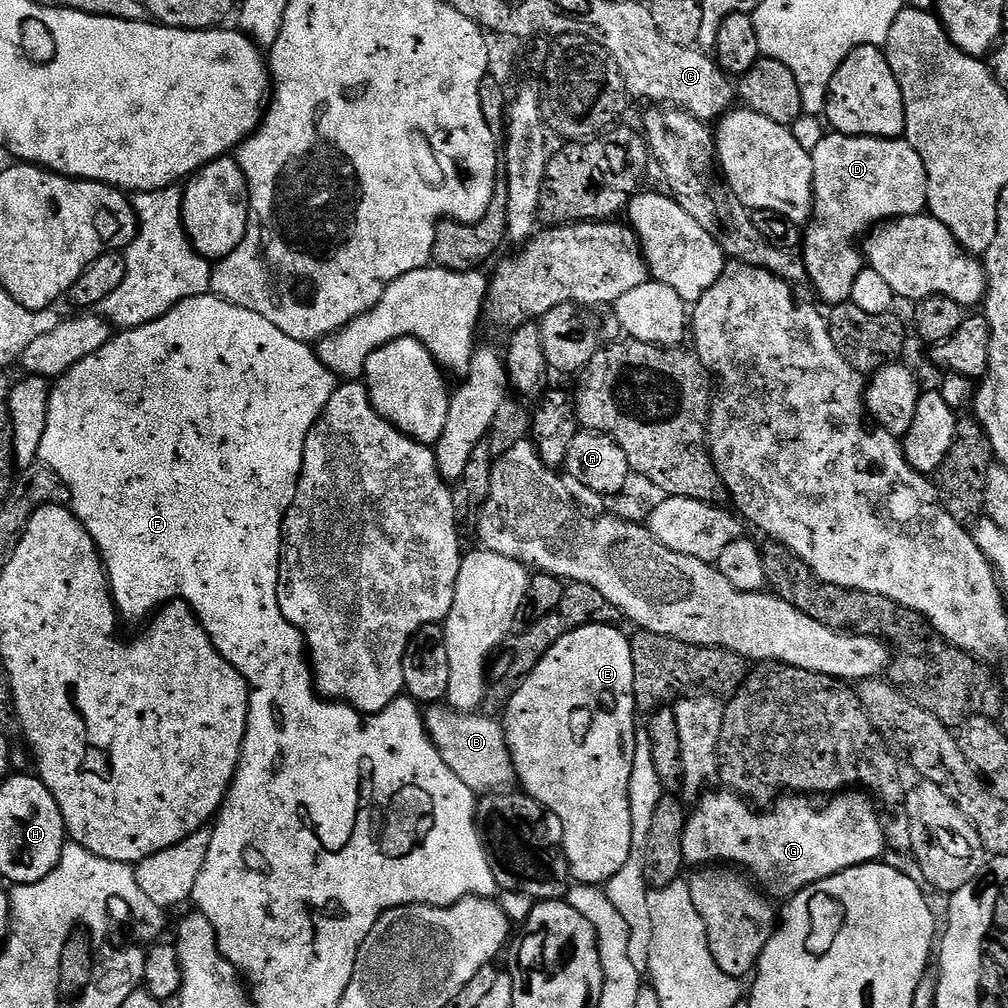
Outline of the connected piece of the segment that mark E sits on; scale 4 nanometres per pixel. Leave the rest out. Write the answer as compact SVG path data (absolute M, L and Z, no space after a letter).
M595 624L574 630L566 634L553 646L550 651L534 666L534 670L521 682L518 691L509 698L502 712L504 733L508 739L508 749L516 767L517 781L522 785L523 791L538 801L545 813L556 815L560 823L560 832L564 835L562 851L568 859L568 870L571 879L580 886L604 886L622 866L628 864L630 850L632 849L632 823L630 822L630 774L634 762L634 734L638 727L637 706L634 698L634 658L632 657L632 642L627 635L620 633L619 627L610 624Z

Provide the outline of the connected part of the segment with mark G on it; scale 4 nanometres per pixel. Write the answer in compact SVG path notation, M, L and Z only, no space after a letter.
M845 790L833 795L829 799L832 801L822 805L821 808L815 808L808 801L811 799L807 795L785 794L771 805L770 810L753 810L749 801L737 796L734 792L712 791L705 791L695 801L696 809L693 812L691 809L684 821L682 854L685 865L739 866L769 897L797 896L803 888L809 888L811 884L816 884L819 880L825 880L851 868L859 868L862 864L879 861L883 857L880 855L883 854L884 848L886 849L885 821L883 819L880 821L873 797L863 791Z

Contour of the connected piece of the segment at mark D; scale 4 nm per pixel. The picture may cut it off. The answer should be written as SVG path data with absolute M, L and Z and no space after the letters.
M827 134L811 149L814 166L812 183L812 207L814 219L807 225L802 236L802 255L808 284L828 306L851 301L854 278L862 267L862 252L858 241L869 230L901 216L918 216L928 208L926 181L922 158L907 140L883 140L873 136L842 136Z

